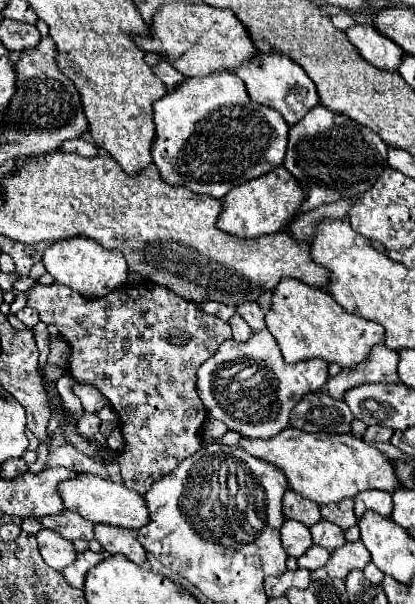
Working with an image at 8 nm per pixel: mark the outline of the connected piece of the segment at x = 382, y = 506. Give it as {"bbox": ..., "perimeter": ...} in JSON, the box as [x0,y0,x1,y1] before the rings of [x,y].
{"bbox":[355,490,393,516],"perimeter":[[[365,490],[359,496],[355,496],[355,514],[357,516],[361,516],[361,512],[371,510],[371,508],[381,516],[389,516],[393,510],[391,494],[387,494],[383,490]]]}

